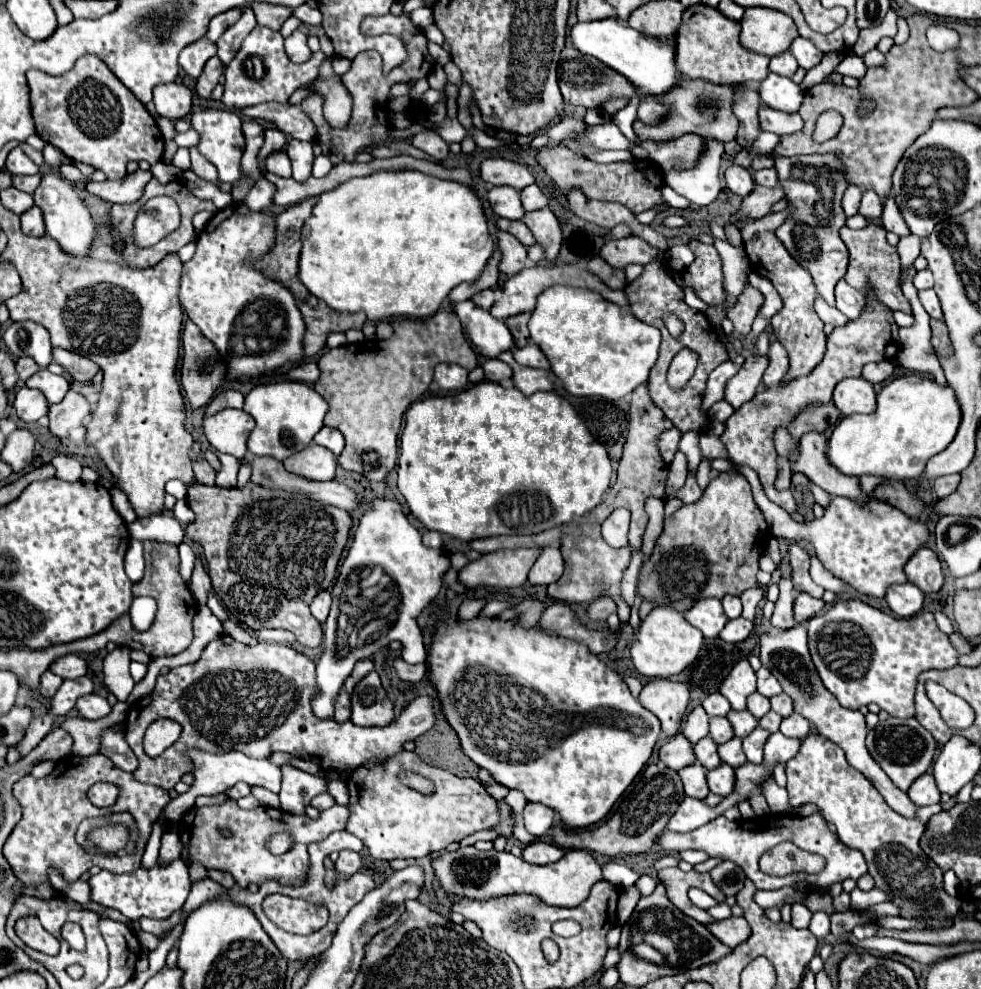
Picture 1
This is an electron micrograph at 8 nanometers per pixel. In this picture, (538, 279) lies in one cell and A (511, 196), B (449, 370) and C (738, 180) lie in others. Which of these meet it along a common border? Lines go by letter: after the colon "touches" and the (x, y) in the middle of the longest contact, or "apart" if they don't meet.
A: apart
B: apart
C: apart

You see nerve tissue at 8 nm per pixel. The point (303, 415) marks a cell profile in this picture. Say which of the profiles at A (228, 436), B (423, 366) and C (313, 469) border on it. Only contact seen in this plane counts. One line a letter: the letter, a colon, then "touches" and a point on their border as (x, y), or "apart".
A: touches (251, 430)
B: touches (324, 400)
C: touches (297, 451)

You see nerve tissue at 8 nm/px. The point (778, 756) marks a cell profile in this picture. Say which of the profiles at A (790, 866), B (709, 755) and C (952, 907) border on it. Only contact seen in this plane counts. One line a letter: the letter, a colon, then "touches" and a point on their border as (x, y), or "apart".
A: apart
B: apart
C: touches (795, 754)

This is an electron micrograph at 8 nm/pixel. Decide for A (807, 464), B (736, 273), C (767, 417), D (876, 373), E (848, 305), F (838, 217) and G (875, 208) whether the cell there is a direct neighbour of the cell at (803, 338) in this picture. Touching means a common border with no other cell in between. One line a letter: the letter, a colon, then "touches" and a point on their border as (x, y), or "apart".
A: apart
B: touches (747, 258)
C: touches (814, 367)
D: apart
E: apart
F: touches (791, 254)
G: apart

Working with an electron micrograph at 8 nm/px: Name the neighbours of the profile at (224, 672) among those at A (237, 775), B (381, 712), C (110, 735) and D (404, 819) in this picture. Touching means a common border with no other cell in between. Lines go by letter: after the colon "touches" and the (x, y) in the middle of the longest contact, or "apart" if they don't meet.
A: touches (220, 754)
B: touches (371, 726)
C: touches (130, 748)
D: touches (391, 757)

